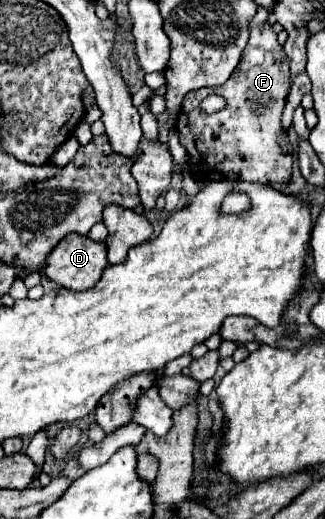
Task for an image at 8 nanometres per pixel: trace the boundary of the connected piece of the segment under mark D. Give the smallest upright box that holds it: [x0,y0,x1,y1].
[47,234,107,290]

